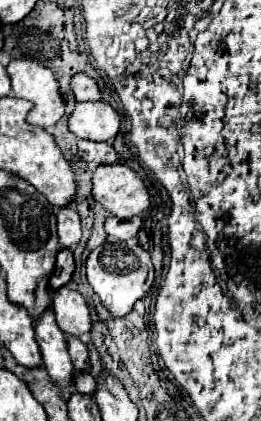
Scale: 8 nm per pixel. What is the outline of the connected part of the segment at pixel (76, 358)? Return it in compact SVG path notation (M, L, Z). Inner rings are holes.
M70 336L70 338L68 338L68 354L70 354L70 358L72 358L74 368L76 368L78 372L84 370L86 362L88 362L88 348L86 348L86 344L82 344L76 336Z

